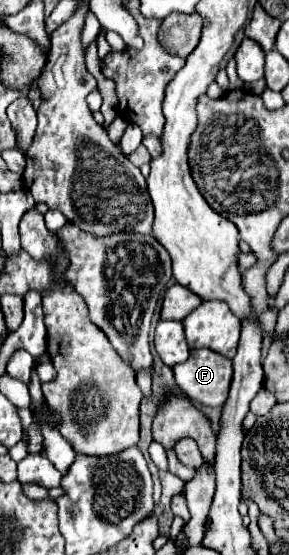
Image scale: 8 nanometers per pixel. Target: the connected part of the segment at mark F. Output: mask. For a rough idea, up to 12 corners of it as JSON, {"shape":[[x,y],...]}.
{"shape":[[194,349],[174,367],[190,401],[222,407],[232,361]]}

